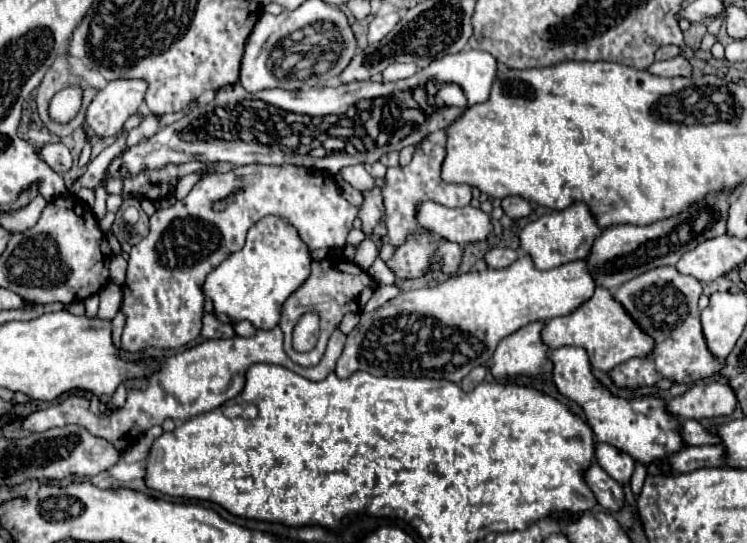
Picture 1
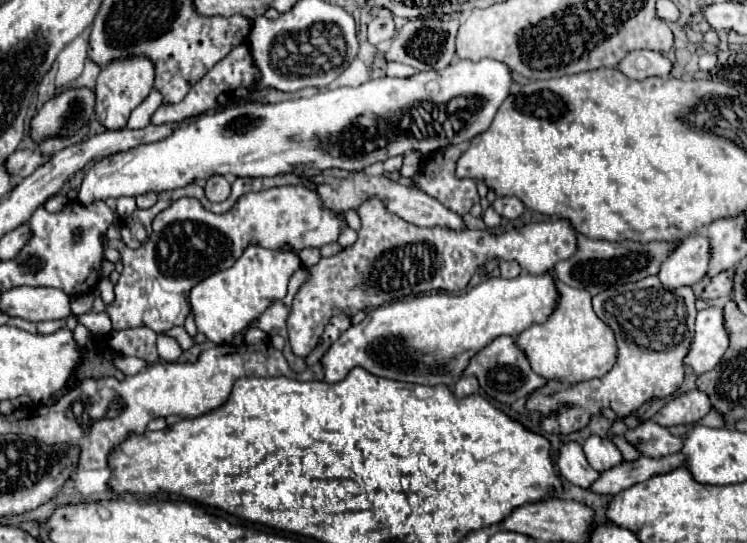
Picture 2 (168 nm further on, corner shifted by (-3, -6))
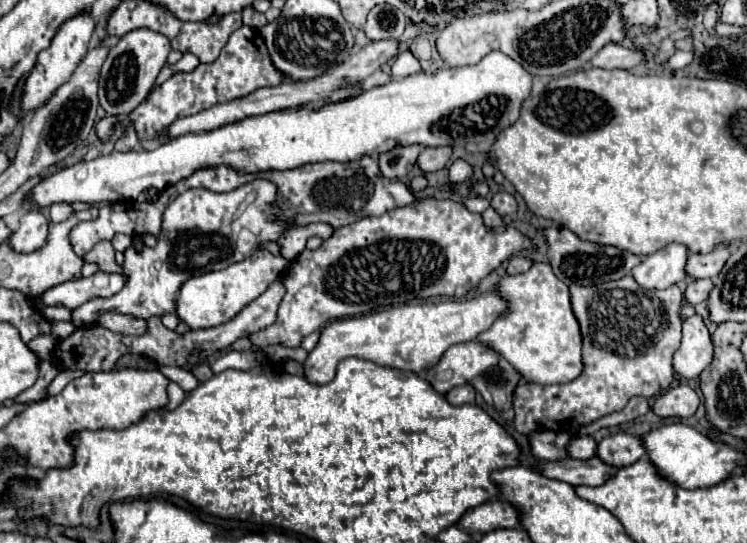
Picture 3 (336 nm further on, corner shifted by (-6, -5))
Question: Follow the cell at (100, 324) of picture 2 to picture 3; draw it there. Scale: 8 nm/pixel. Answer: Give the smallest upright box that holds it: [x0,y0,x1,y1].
[42,307,72,321]

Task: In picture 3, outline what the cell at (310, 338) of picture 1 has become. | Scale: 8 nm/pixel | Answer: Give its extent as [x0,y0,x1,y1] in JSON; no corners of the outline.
[250,199,536,347]

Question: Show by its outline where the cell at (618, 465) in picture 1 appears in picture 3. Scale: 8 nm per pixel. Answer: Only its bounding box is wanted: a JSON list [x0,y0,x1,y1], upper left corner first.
[568,435,598,459]

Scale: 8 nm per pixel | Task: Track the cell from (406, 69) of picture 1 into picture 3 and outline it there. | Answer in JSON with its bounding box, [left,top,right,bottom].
[392,51,420,79]

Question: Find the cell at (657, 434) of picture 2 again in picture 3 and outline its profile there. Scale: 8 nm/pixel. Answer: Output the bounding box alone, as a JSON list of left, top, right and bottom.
[598,433,646,467]

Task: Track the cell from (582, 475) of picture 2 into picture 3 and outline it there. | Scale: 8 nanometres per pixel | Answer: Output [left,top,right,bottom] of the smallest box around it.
[532,431,572,461]

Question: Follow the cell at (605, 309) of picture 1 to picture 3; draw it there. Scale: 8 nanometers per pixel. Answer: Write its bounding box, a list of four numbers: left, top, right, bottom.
[478,263,584,385]

